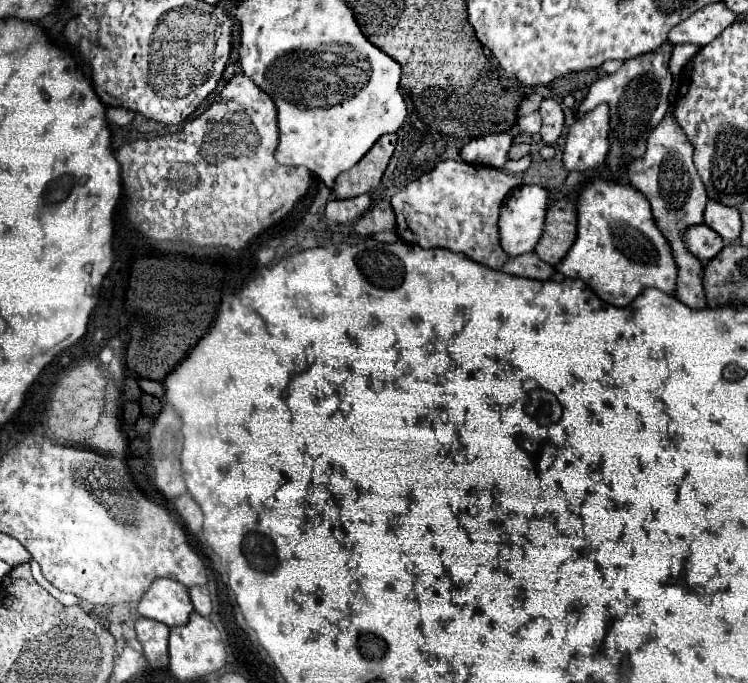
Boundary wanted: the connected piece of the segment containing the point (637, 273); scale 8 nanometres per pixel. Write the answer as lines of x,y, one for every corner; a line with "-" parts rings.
596,177
578,191
576,209
578,235
556,271
564,277
582,279
602,301
614,307
630,305
648,287
674,293
678,269
670,245
654,223
648,199
638,189
630,183

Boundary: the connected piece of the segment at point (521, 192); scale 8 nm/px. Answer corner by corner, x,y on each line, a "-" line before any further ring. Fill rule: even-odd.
522,183
522,185
518,185
518,189
514,189
506,197
506,201
502,203
502,209
500,209
498,237
500,237
502,249
510,257
534,251
534,245
538,243
538,237
542,235
542,225
544,225
546,209
548,209
548,193
546,193
546,189
542,189
538,185

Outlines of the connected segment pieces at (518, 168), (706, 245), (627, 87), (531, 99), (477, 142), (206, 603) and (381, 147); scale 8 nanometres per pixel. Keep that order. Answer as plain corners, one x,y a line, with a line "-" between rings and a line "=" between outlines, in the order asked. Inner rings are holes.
528,154
524,158
521,158
519,160
515,160
512,162
507,162
505,164
505,170
510,174
522,174
528,167
530,166
530,163
532,162
531,155
=
698,225
696,229
694,227
688,229
686,245
694,255
700,257
700,261
710,261
722,251
724,241
708,225
=
666,41
654,53
644,53
638,57
626,59
624,65
616,73
606,75
596,81
590,87
584,103
580,105
580,109
578,109
580,115
594,109
598,103
606,101
610,105
610,127
612,127
610,155
608,155
610,167
620,169
630,159
640,157
640,153
644,153
644,149
646,149
648,131
654,129
662,121
662,117
666,115
666,109
670,107
668,95
670,95
670,87
672,87
672,73
668,69
672,47
674,45
670,41
=
538,93
527,95
518,108
518,117
537,111
542,100
543,97
=
498,133
498,135
484,135
478,139
472,139
460,149
460,157
466,163
472,165
486,165
494,169
502,169
508,161
508,149
512,145
510,133
=
190,587
188,595
190,595
190,601
194,605
194,611
200,613
200,615
204,615
204,617
208,617
210,611
212,611
208,589
206,587
=
396,135
380,137
374,143
374,149
370,149
370,153
366,153
366,157
362,157
362,161
354,165
354,169
338,177
334,185
334,195
338,199
346,199
362,193
370,193
380,183
388,167
388,161
394,153
394,147
396,147

